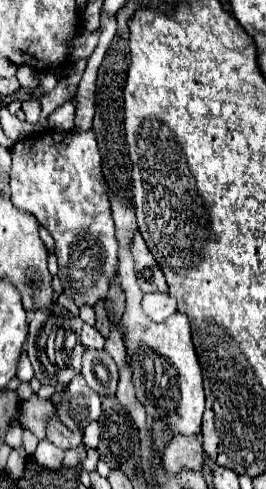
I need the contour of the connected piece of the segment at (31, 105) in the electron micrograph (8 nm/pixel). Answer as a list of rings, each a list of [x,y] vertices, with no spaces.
[[[31,100],[31,102],[23,102],[23,112],[25,112],[25,120],[35,124],[39,120],[39,100]]]

